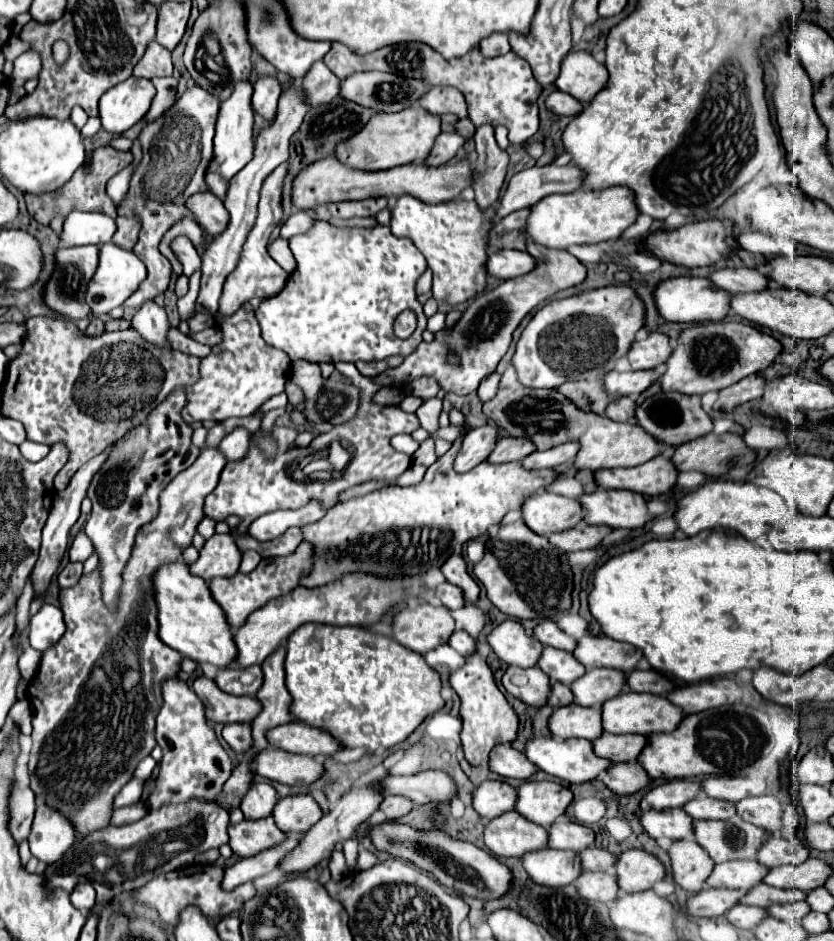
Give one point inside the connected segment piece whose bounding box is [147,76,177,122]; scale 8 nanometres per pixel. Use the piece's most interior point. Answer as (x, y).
(165, 96)

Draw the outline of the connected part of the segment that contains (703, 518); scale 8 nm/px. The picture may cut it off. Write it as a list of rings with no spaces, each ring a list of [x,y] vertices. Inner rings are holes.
[[[711,480],[677,502],[675,522],[687,536],[695,536],[709,528],[731,528],[747,540],[757,540],[781,518],[781,514],[785,514],[785,510],[785,500],[769,488],[755,486],[751,482]]]

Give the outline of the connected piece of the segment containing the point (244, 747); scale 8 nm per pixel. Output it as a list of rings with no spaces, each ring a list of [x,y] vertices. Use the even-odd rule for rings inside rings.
[[[227,724],[223,728],[223,738],[225,742],[231,746],[231,750],[241,756],[245,754],[251,744],[253,744],[253,738],[251,738],[251,724]]]

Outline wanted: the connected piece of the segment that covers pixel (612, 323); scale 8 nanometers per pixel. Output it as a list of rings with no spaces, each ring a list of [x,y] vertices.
[[[605,286],[569,298],[553,300],[531,318],[517,342],[513,366],[517,368],[519,382],[529,388],[555,388],[567,380],[591,380],[595,376],[603,376],[611,372],[615,362],[629,352],[635,334],[643,324],[645,304],[629,286]]]

